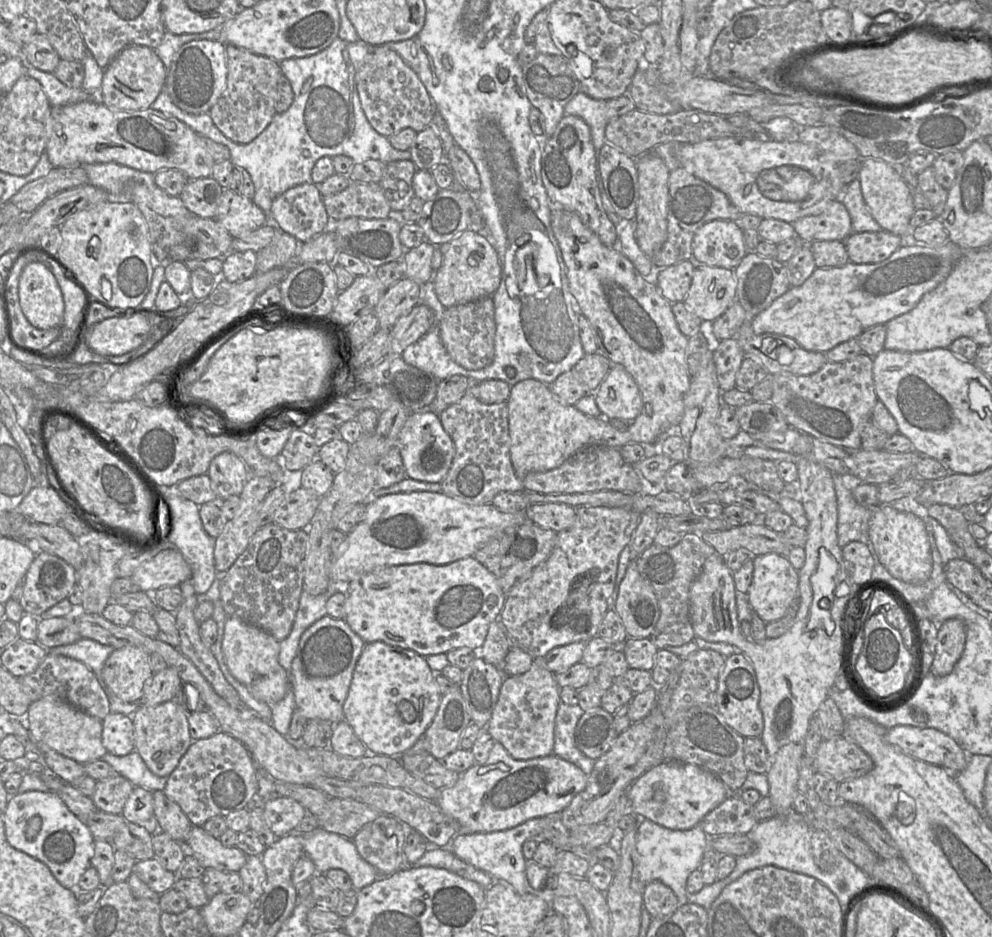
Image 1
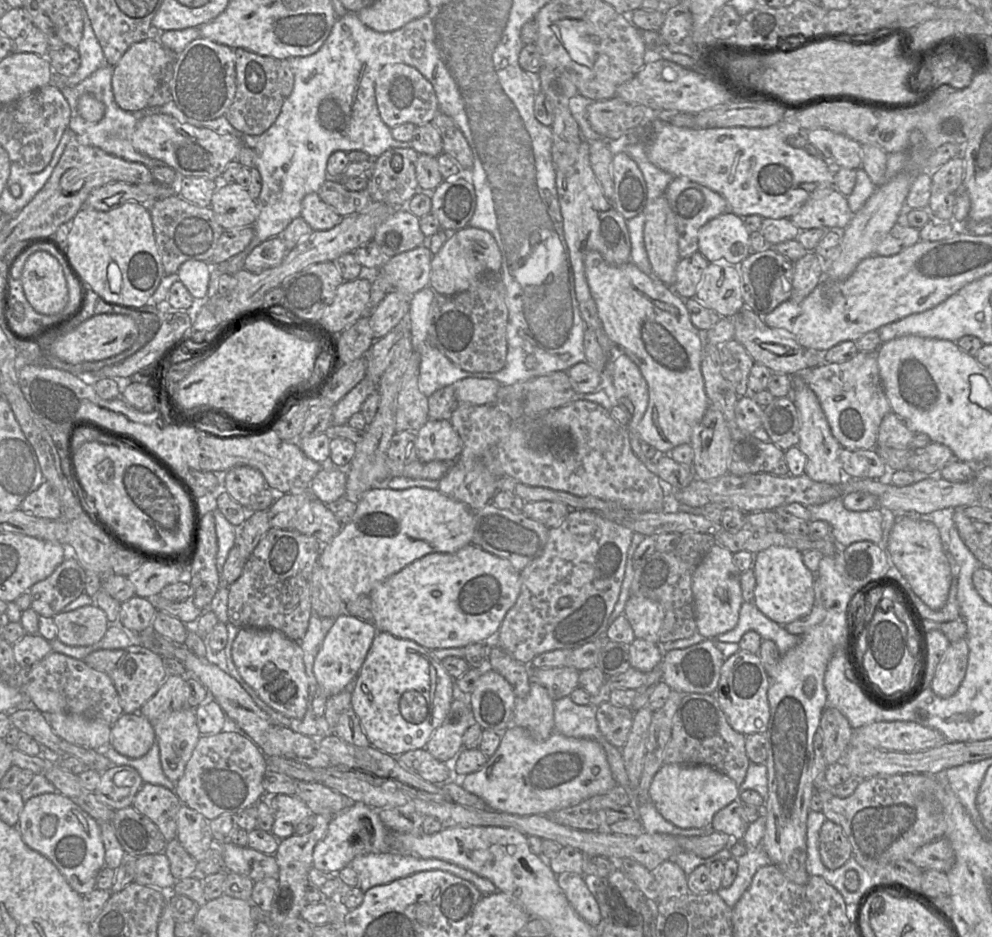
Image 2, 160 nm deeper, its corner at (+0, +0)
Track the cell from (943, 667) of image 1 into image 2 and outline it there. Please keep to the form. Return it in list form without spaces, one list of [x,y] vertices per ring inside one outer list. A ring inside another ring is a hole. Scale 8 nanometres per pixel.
[[[966,639],[951,642],[931,681],[930,687],[937,696],[948,698],[957,692],[966,674],[968,652]]]

